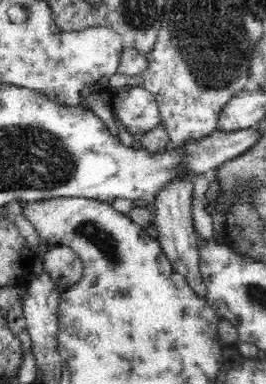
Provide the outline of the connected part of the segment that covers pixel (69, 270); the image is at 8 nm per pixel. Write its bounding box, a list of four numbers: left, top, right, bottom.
[43,245,83,292]

